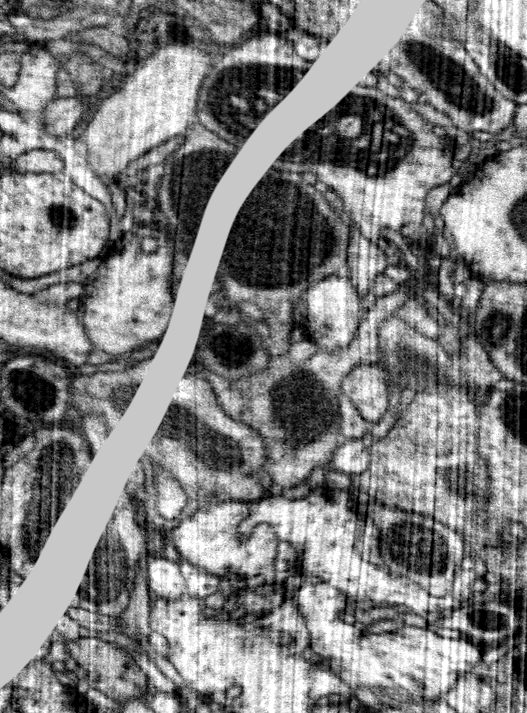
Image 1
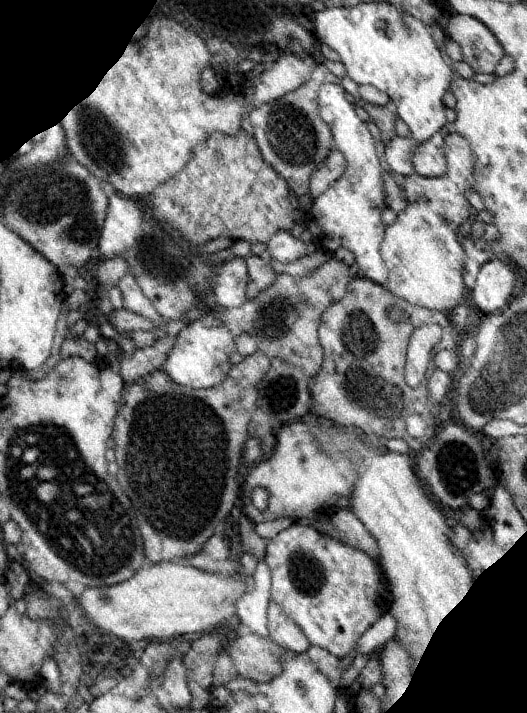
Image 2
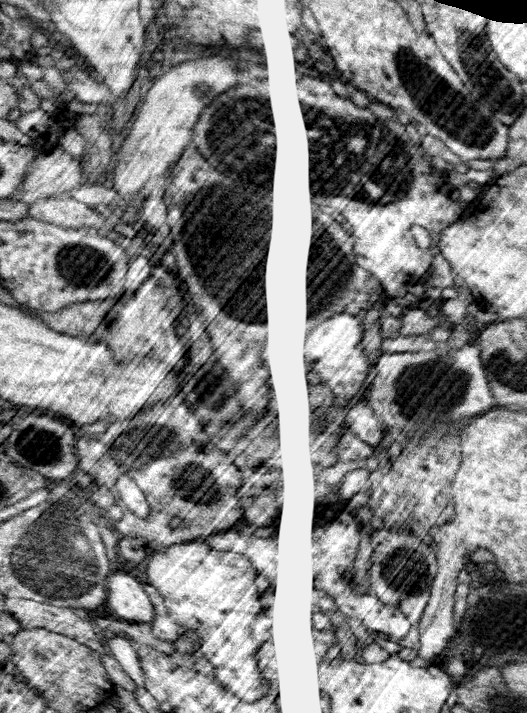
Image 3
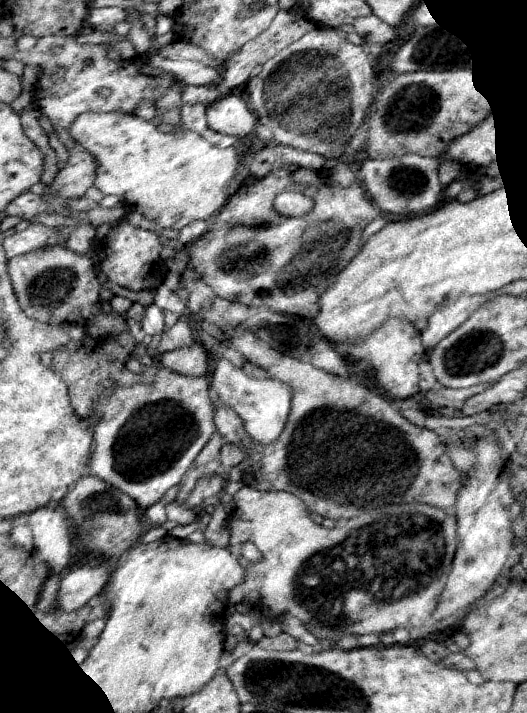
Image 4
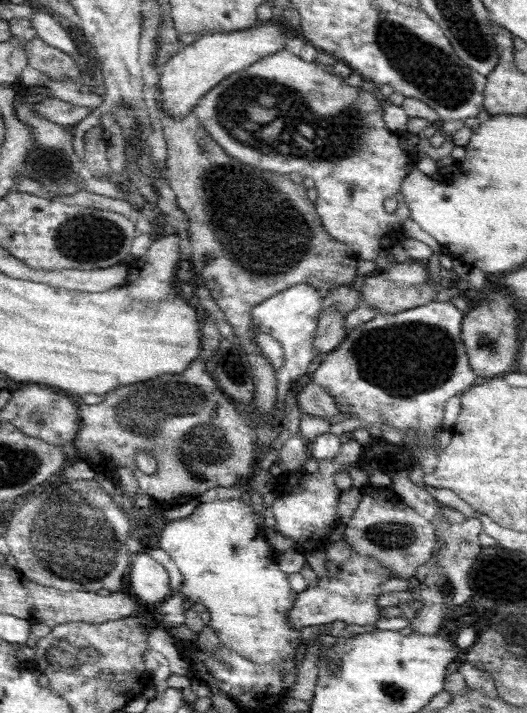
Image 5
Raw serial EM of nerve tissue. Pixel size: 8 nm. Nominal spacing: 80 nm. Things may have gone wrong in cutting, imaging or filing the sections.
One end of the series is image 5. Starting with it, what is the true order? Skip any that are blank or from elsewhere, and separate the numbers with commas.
5, 4, 3, 2, 1

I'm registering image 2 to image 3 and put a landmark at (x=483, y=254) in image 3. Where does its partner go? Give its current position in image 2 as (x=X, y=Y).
(x=24, y=327)

